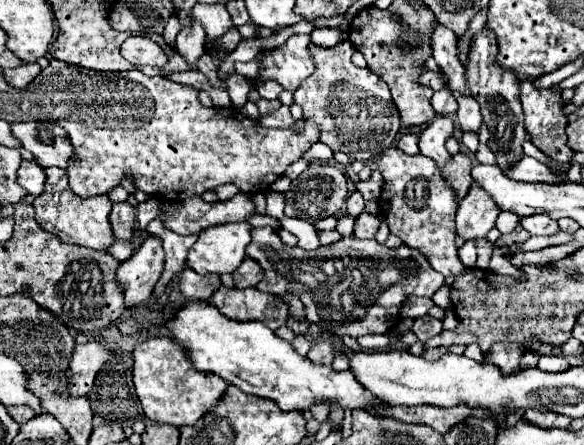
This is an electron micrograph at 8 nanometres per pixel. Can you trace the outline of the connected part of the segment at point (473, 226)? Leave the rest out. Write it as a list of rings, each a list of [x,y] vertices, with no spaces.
[[[472,183],[468,195],[460,201],[456,211],[458,235],[464,239],[486,237],[494,227],[498,213],[500,207],[492,201],[492,197],[488,197],[480,185]]]

